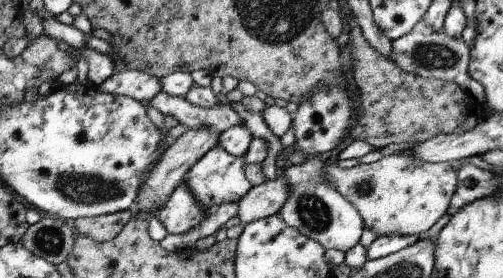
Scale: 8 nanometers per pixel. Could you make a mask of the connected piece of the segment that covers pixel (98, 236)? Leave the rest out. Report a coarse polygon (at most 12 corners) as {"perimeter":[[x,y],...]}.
{"perimeter":[[128,209],[70,223],[79,236],[111,240],[132,217]]}

